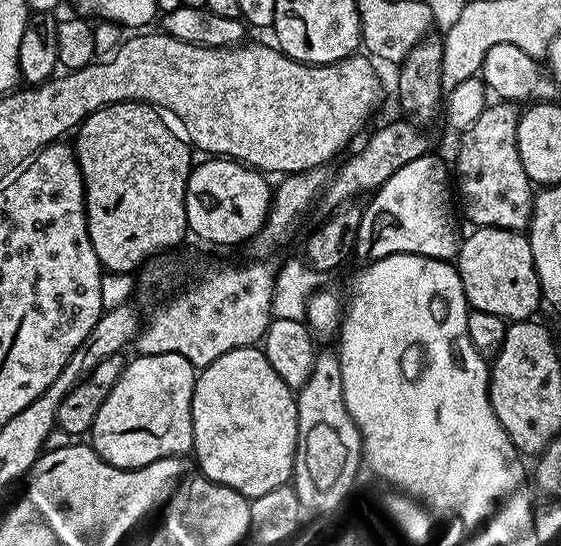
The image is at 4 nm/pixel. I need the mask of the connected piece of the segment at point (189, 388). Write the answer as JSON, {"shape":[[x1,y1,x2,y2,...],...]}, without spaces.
{"shape":[[153,354,152,356,136,355,135,360,126,361,121,378,117,378,117,386,109,390,109,398,101,402,101,410,97,410,97,418,93,418,93,426,89,433,89,443,95,449,95,453,114,468,144,468,149,466,149,462,157,462,161,458,170,456,186,457,194,449,193,442,193,414,191,413,191,403,193,402,193,390,195,389,195,378,197,369,189,362,189,358,181,358,181,354]]}

